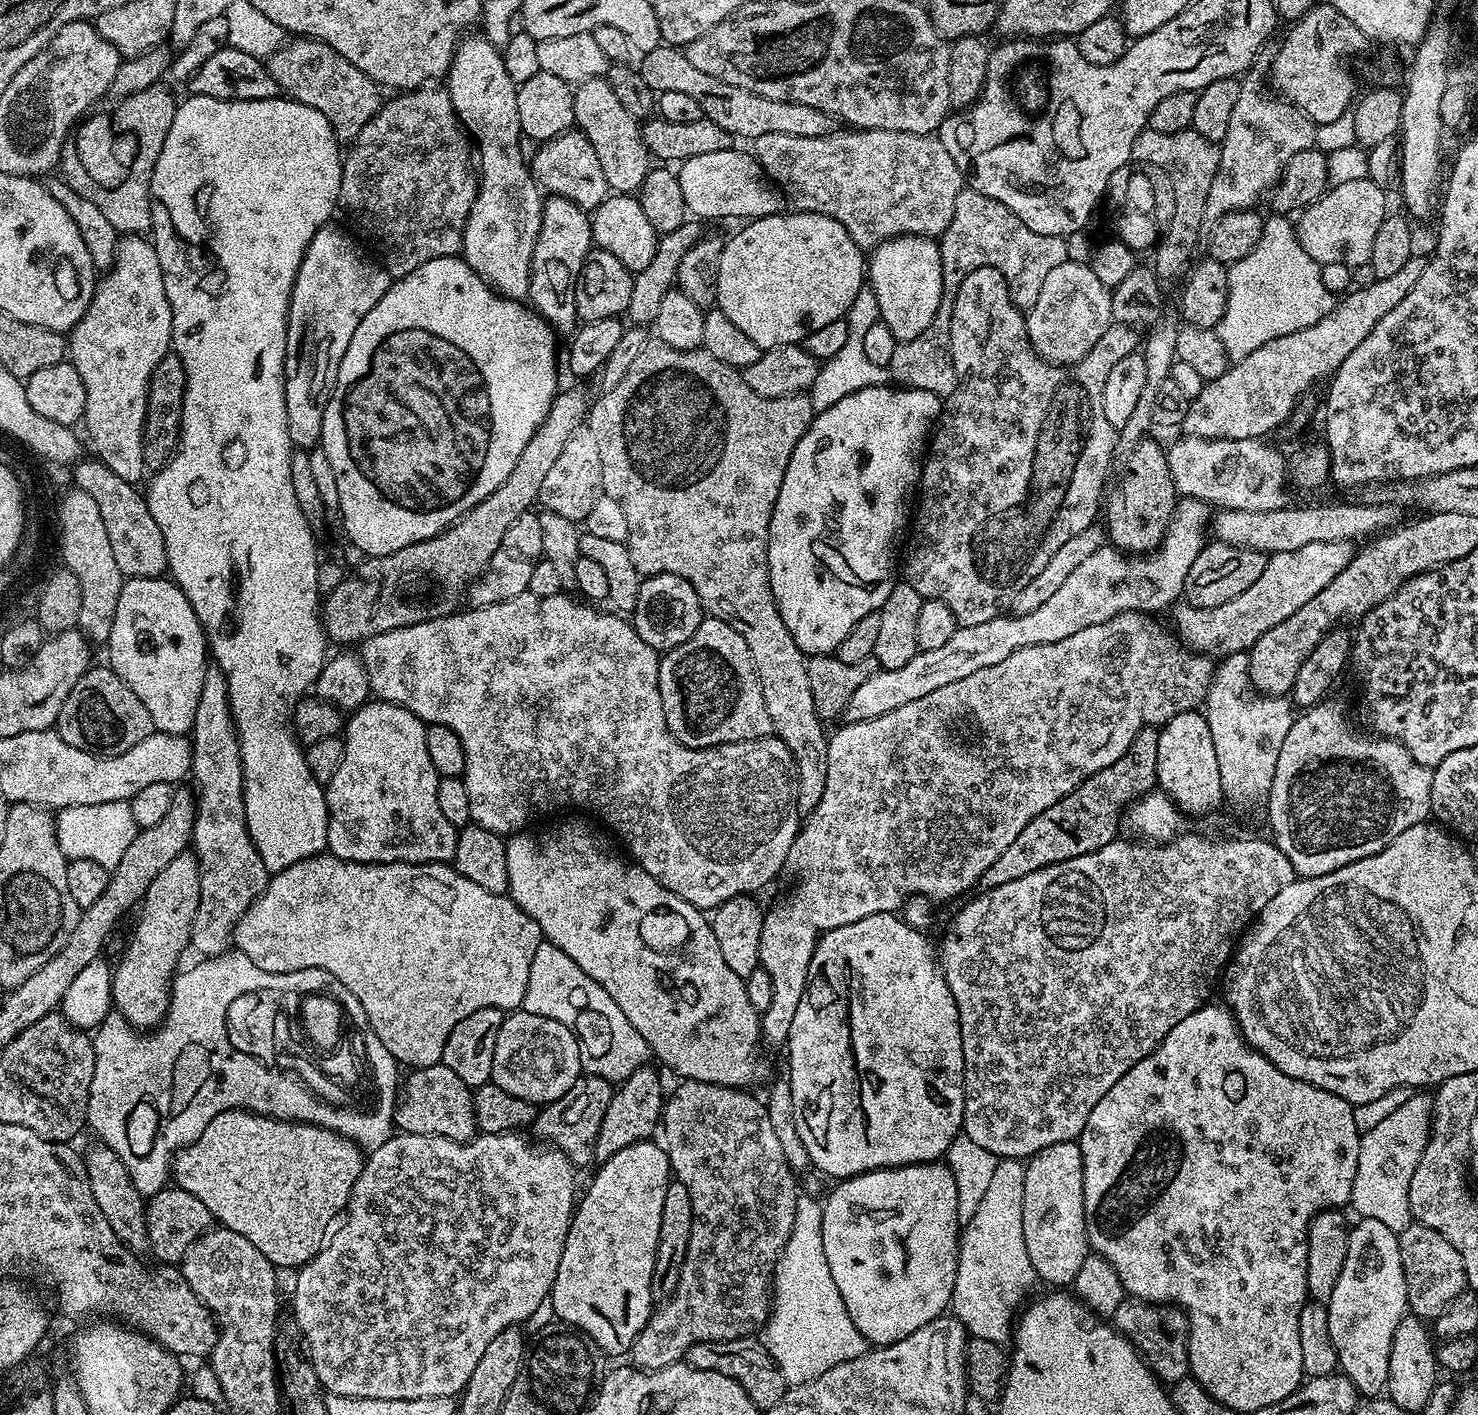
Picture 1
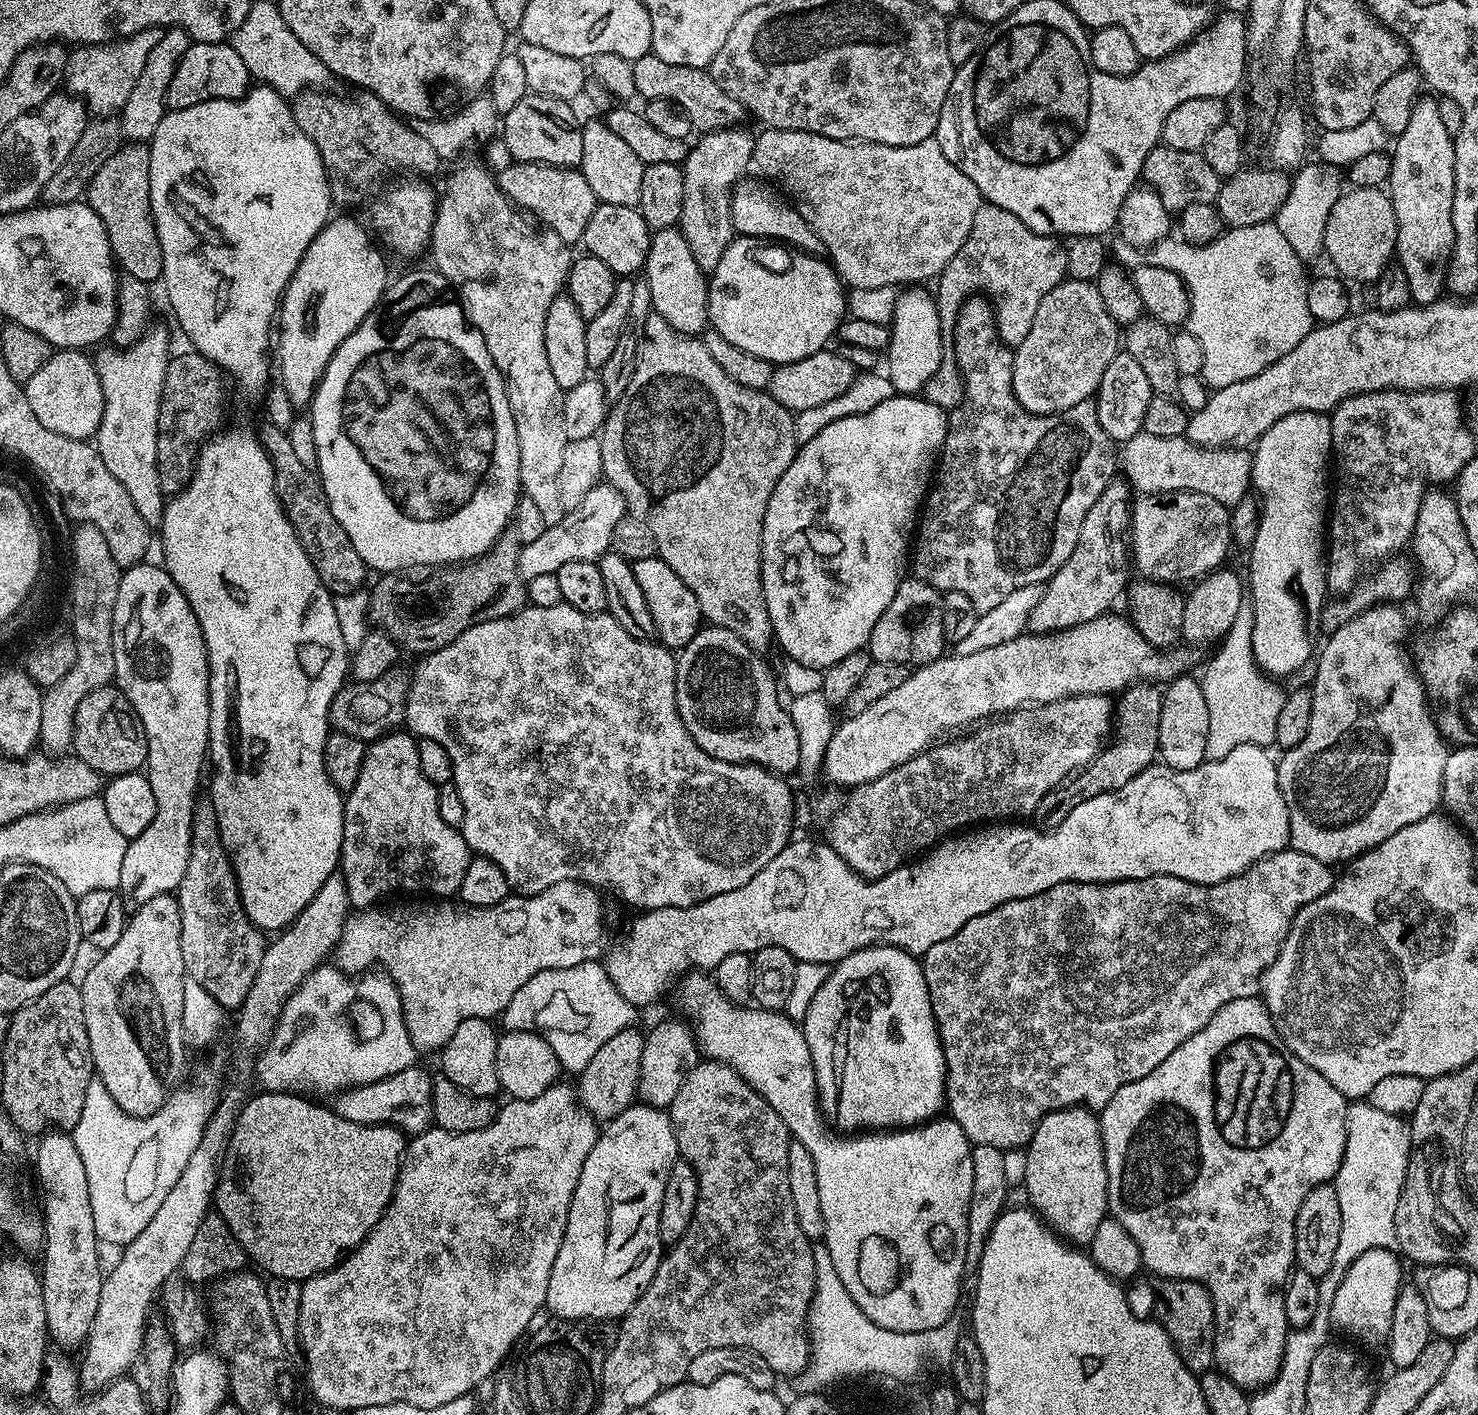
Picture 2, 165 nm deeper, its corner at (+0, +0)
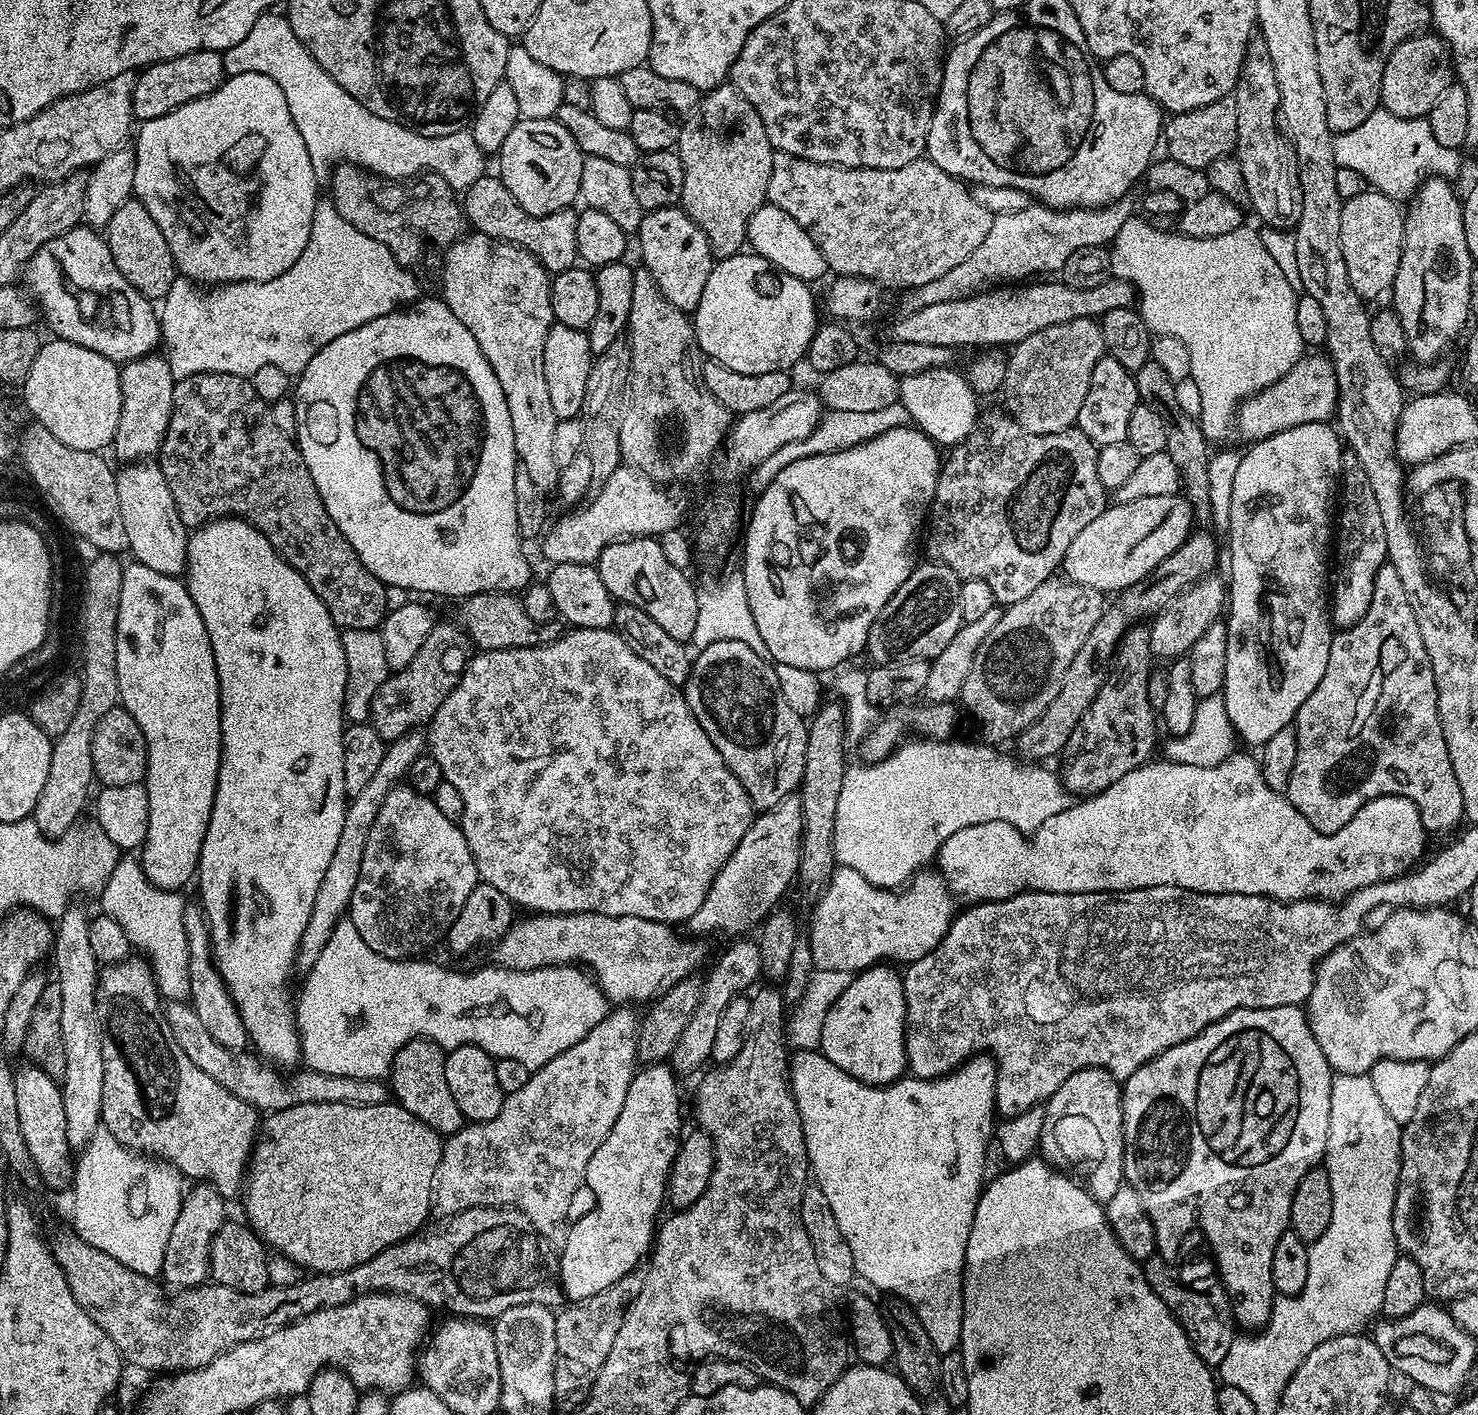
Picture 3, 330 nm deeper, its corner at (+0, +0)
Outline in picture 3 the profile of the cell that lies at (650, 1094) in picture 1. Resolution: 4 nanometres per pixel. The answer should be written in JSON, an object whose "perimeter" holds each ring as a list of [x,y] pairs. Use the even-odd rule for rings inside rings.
{"perimeter":[[[752,938],[733,939],[729,943],[732,945],[717,958],[716,965],[709,970],[708,977],[706,975],[703,977],[700,986],[700,1001],[692,1017],[686,1022],[686,1028],[682,1030],[670,1057],[671,1067],[677,1073],[696,1071],[699,1073],[705,1067],[703,1064],[712,1060],[714,1033],[718,1031],[718,1018],[722,1018],[722,1010],[726,1010],[726,1006],[735,996],[747,993],[757,983],[756,979],[758,981],[761,979],[760,945],[755,939],[748,939]]]}

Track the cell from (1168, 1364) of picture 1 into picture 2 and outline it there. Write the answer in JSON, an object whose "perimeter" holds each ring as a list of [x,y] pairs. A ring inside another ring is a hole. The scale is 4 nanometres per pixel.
{"perimeter":[[[1157,1279],[1156,1283],[1156,1313],[1154,1319],[1161,1324],[1182,1362],[1194,1373],[1209,1371],[1215,1365],[1214,1334],[1214,1302],[1206,1290],[1193,1280]]]}

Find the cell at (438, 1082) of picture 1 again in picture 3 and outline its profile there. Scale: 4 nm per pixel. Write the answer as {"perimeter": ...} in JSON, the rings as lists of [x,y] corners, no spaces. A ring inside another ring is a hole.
{"perimeter":[[[169,1003],[164,1009],[164,1016],[168,1019],[168,1025],[178,1046],[182,1046],[182,1050],[186,1050],[186,1058],[190,1058],[190,1062],[194,1062],[194,1066],[206,1070],[206,1074],[210,1074],[210,1078],[214,1078],[214,1082],[221,1084],[225,1092],[233,1092],[238,1099],[254,1106],[261,1114],[281,1112],[295,1104],[338,1102],[358,1106],[378,1106],[389,1103],[390,1088],[384,1080],[346,1078],[338,1074],[311,1070],[293,1071],[291,1073],[293,1076],[287,1080],[284,1077],[287,1075],[281,1069],[261,1060],[259,1055],[248,1050],[234,1052],[216,1042],[206,1030],[206,1026],[202,1026],[191,1003]]]}

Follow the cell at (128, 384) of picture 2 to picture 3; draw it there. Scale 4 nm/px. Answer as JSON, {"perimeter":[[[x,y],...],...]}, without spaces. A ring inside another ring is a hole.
{"perimeter":[[[128,462],[116,472],[118,510],[126,525],[128,552],[135,563],[150,566],[158,574],[179,577],[188,566],[188,537],[190,530],[182,522],[174,494],[166,486],[159,463]]]}

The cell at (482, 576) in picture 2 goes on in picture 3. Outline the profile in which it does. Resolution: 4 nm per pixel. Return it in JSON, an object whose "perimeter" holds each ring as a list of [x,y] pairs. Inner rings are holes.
{"perimeter":[[[483,592],[463,597],[459,604],[458,623],[473,645],[482,652],[549,644],[564,633],[561,621],[555,620],[544,624],[534,622],[534,618],[530,618],[530,614],[526,614],[523,599],[515,592]]]}

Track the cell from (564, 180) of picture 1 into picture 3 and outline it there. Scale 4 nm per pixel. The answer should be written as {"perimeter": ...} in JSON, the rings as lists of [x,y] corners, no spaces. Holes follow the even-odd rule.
{"perimeter":[[[486,174],[478,178],[478,182],[474,182],[469,188],[463,189],[462,211],[465,221],[475,231],[495,240],[504,240],[507,244],[517,244],[519,248],[524,248],[536,256],[540,265],[549,274],[561,272],[577,263],[578,215],[572,208],[563,208],[549,216],[528,216],[520,209],[510,190],[506,190],[499,175]]]}

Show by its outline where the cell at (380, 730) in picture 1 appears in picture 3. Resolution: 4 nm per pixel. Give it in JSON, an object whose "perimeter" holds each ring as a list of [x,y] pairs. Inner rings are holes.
{"perimeter":[[[401,782],[395,788],[391,788],[378,810],[378,816],[374,818],[374,826],[370,826],[370,838],[366,838],[366,850],[362,853],[362,874],[358,878],[358,886],[354,886],[354,894],[350,898],[350,906],[346,913],[347,919],[354,922],[358,934],[362,934],[362,942],[374,950],[374,954],[382,954],[391,960],[411,960],[413,958],[423,957],[423,952],[428,952],[436,943],[443,941],[448,934],[448,927],[462,914],[462,905],[466,898],[470,898],[470,890],[478,882],[476,874],[476,863],[470,854],[470,846],[464,837],[464,831],[460,829],[457,821],[450,818],[442,818],[438,806],[434,806],[431,796],[424,796],[420,792],[415,792],[413,788],[408,787],[407,783]]]}

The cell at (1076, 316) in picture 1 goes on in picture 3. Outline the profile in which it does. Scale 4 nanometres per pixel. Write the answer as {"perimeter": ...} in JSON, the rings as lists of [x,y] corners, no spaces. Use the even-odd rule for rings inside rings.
{"perimeter":[[[1093,318],[1058,322],[1058,326],[1046,326],[1030,338],[1022,338],[1009,352],[1002,389],[1007,415],[1030,434],[1058,434],[1073,427],[1086,390],[1090,390],[1090,374],[1106,354],[1099,323]]]}

